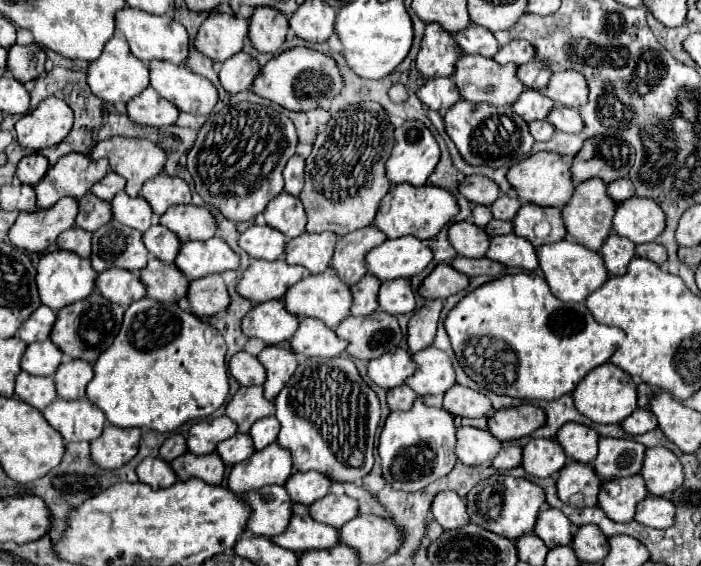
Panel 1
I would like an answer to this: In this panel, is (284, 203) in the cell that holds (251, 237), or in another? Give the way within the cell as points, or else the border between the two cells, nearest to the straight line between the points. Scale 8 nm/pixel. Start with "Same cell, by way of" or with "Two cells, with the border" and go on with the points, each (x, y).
Two cells, with the border (266, 225), (268, 225), (270, 228), (273, 228), (275, 231), (282, 232), (282, 234), (284, 234), (284, 236), (286, 236), (288, 240)

